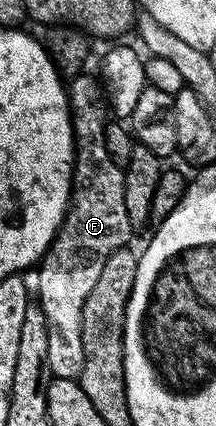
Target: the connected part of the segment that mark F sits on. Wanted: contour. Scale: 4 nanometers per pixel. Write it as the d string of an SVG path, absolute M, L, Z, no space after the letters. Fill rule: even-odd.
M78 74L67 84L75 145L69 210L53 244L39 261L37 288L35 284L36 299L47 318L50 373L72 380L77 380L83 370L83 302L87 302L87 294L91 294L107 258L130 243L131 233L127 205L123 202L125 173L113 163L104 144L106 92L96 75L85 75Z

